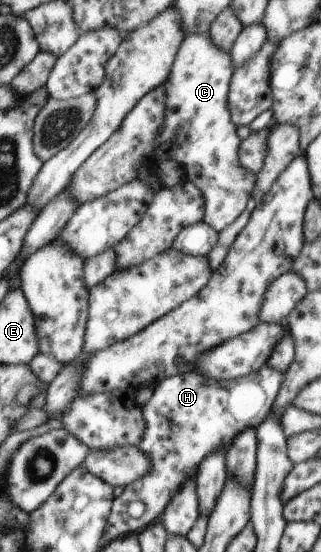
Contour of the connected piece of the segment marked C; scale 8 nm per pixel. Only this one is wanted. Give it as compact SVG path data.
M209 31L203 34L188 34L180 44L171 72L165 83L167 105L165 106L165 120L160 133L159 150L153 157L164 156L177 160L198 187L205 199L205 214L203 221L217 232L232 225L238 216L246 209L248 199L252 193L256 174L246 171L239 163L239 145L241 139L235 130L227 109L227 93L229 83L235 67L231 53L221 50L211 38Z

